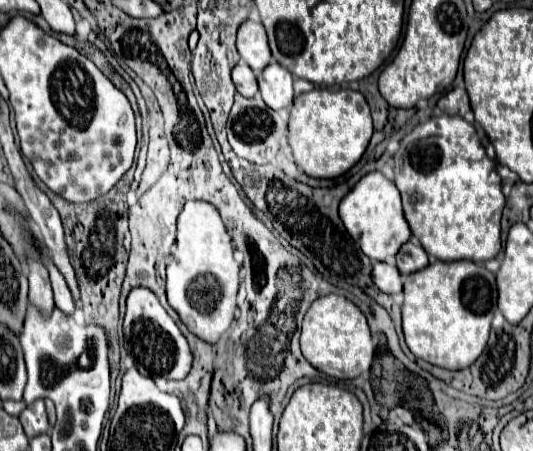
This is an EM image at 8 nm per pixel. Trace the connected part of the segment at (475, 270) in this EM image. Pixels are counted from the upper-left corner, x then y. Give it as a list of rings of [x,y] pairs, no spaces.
[[[436,261],[404,279],[404,305],[402,305],[402,329],[410,351],[444,369],[464,369],[470,367],[488,343],[490,321],[496,311],[496,279],[482,263],[474,261]]]

